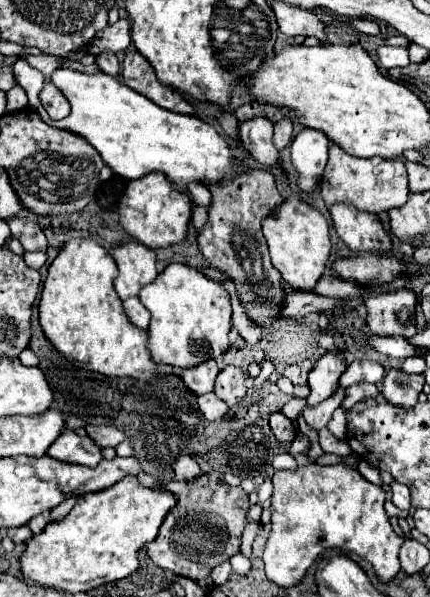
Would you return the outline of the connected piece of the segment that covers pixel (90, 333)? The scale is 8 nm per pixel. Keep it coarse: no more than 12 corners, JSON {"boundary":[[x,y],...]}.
{"boundary":[[72,239],[38,303],[54,349],[106,377],[176,375],[204,395],[218,375],[156,365],[128,323],[112,255]]}

